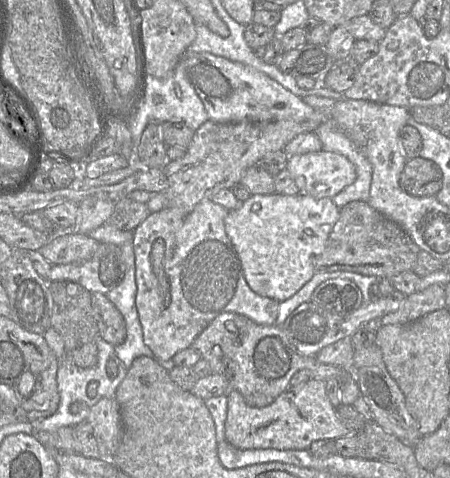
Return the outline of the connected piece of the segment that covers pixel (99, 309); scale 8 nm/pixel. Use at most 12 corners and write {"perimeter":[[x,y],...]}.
{"perimeter":[[91,293],[99,336],[113,346],[126,323],[102,293]]}

